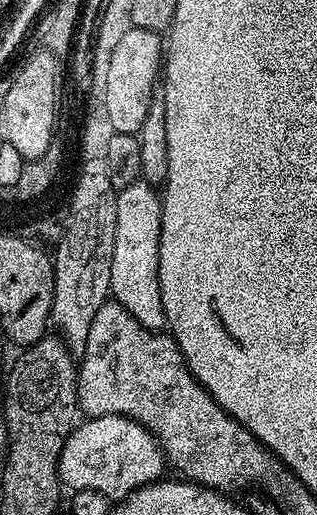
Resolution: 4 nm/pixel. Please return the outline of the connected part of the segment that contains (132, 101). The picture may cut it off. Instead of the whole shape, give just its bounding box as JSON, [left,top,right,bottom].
[106,26,166,135]

